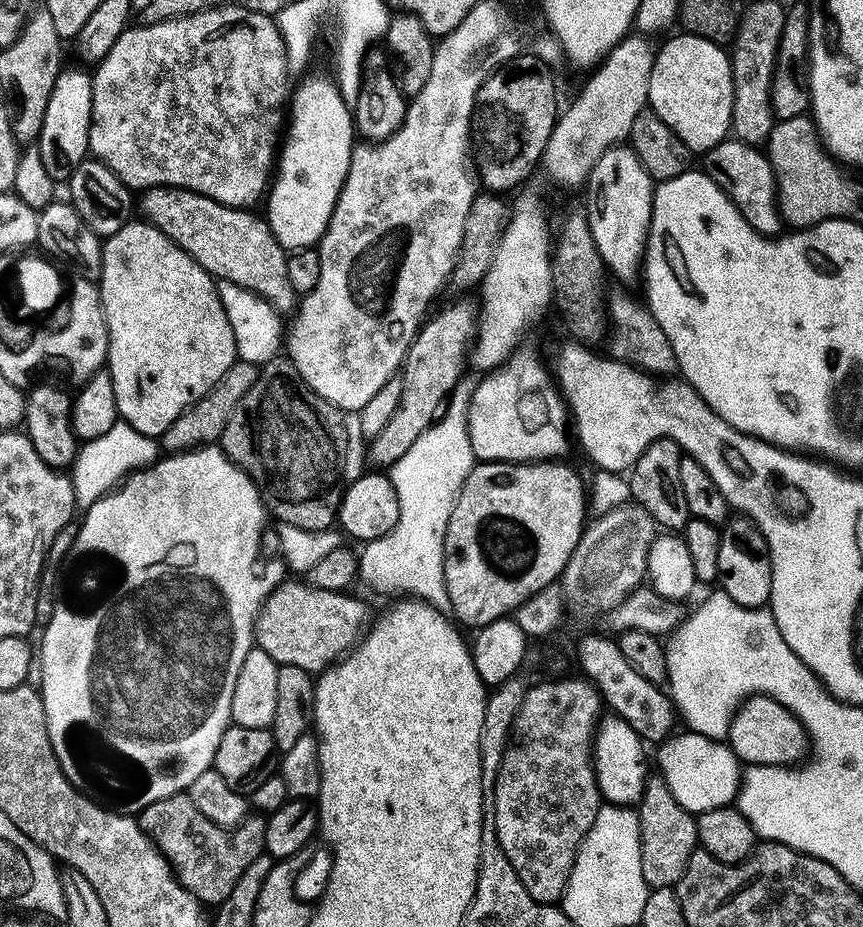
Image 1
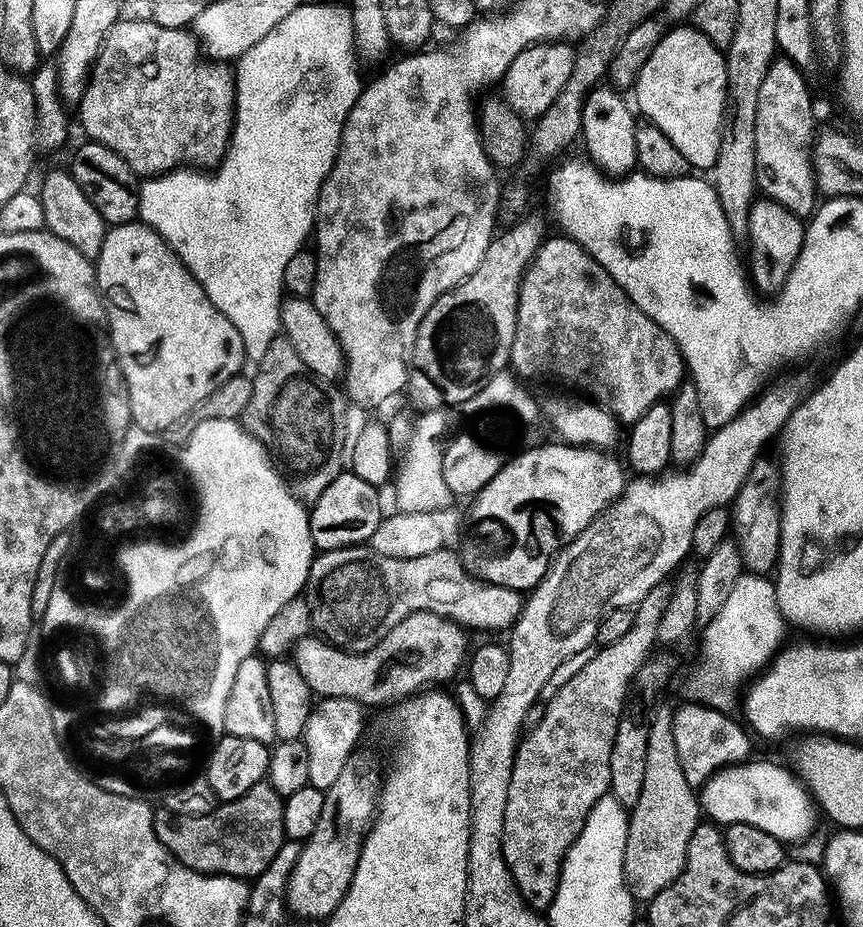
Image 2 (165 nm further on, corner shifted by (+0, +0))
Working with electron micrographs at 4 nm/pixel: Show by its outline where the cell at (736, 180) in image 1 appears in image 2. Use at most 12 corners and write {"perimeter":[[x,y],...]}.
{"perimeter":[[753,199],[747,263],[757,293],[783,288],[804,244],[805,221]]}

